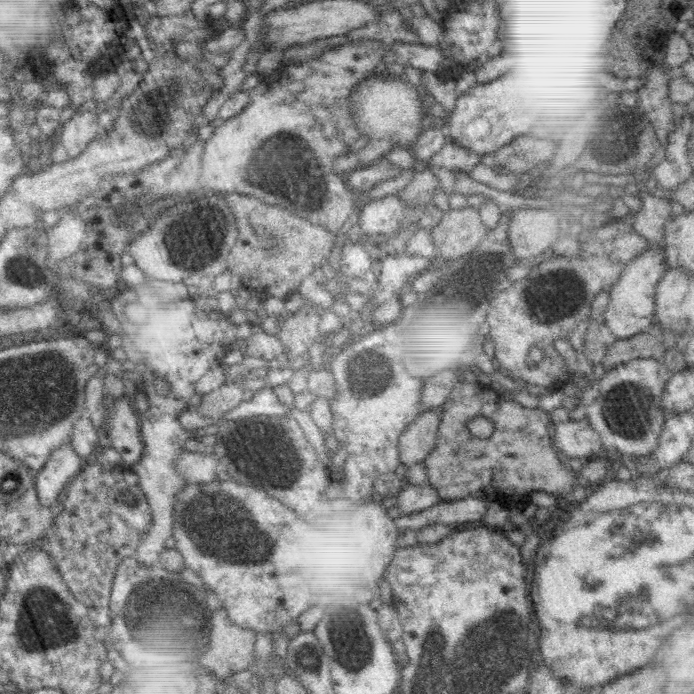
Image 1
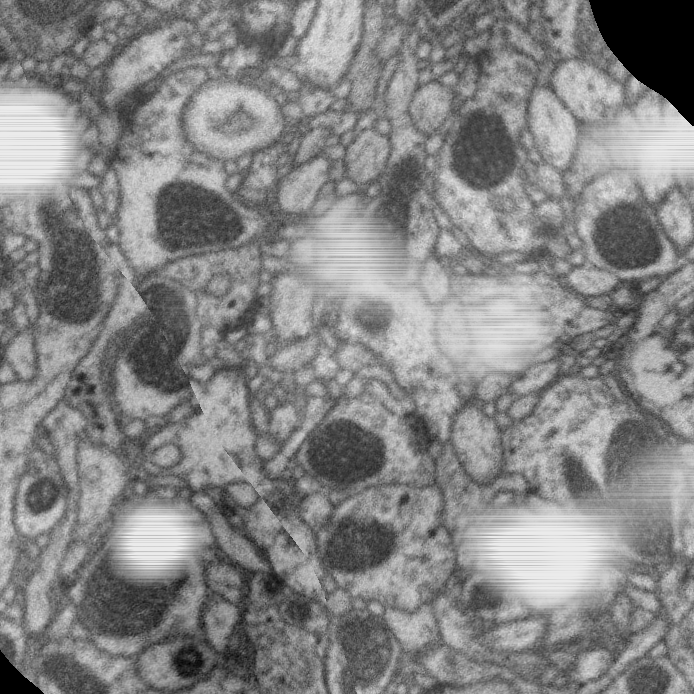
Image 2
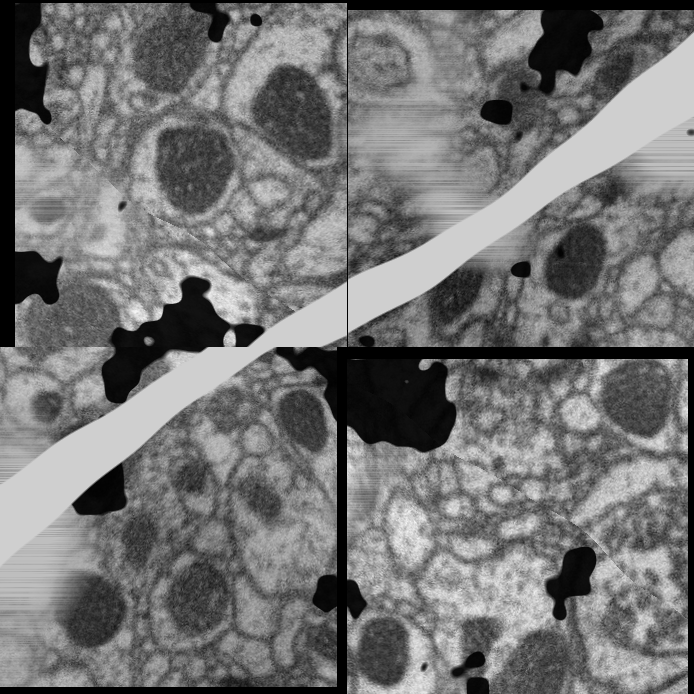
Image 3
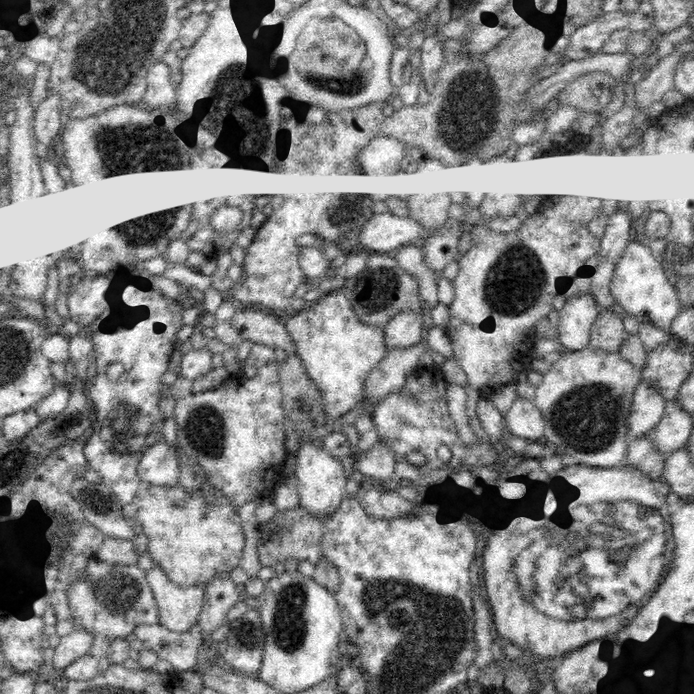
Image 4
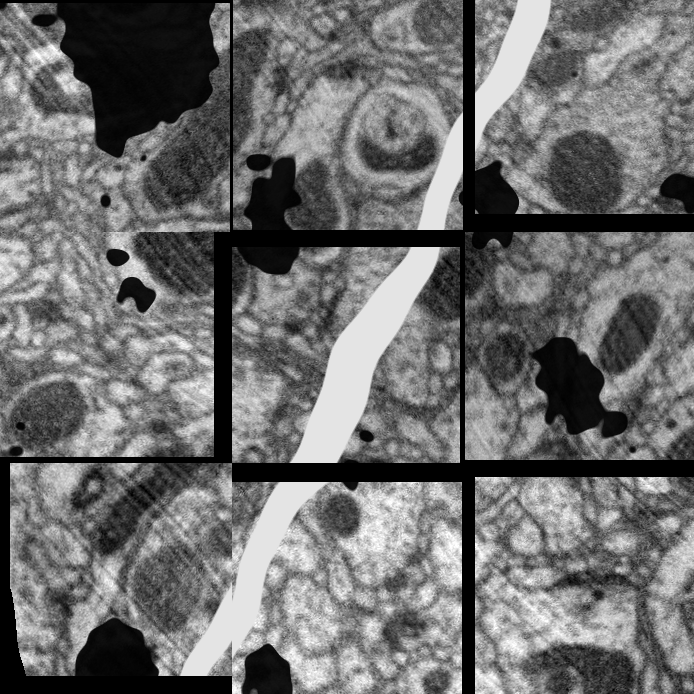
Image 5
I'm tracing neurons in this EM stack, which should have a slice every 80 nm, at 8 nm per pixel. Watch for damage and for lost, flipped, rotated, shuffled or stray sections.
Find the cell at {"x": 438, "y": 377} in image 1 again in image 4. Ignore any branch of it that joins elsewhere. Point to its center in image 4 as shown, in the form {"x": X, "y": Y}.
{"x": 407, "y": 327}

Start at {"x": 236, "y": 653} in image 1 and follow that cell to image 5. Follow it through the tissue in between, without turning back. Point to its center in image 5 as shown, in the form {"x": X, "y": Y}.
{"x": 313, "y": 672}

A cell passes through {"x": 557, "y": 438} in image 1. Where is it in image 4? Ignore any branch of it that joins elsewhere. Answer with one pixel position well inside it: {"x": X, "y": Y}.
{"x": 525, "y": 420}

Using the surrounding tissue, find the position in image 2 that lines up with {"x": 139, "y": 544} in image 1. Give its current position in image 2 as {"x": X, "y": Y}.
{"x": 322, "y": 641}

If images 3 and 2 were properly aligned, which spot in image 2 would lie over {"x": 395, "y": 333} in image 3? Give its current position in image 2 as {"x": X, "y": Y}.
{"x": 362, "y": 304}

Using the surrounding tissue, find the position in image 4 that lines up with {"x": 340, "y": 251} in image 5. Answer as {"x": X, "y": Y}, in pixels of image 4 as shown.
{"x": 268, "y": 151}

